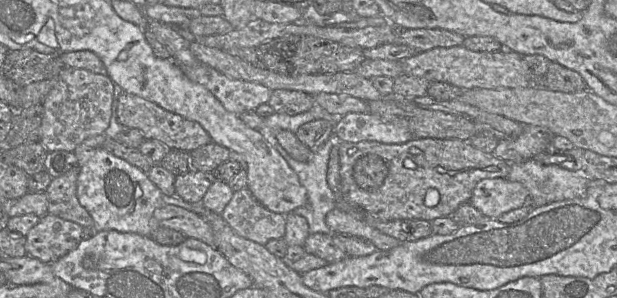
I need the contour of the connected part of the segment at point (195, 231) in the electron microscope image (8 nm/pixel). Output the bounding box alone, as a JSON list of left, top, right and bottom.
[153,204,214,246]

